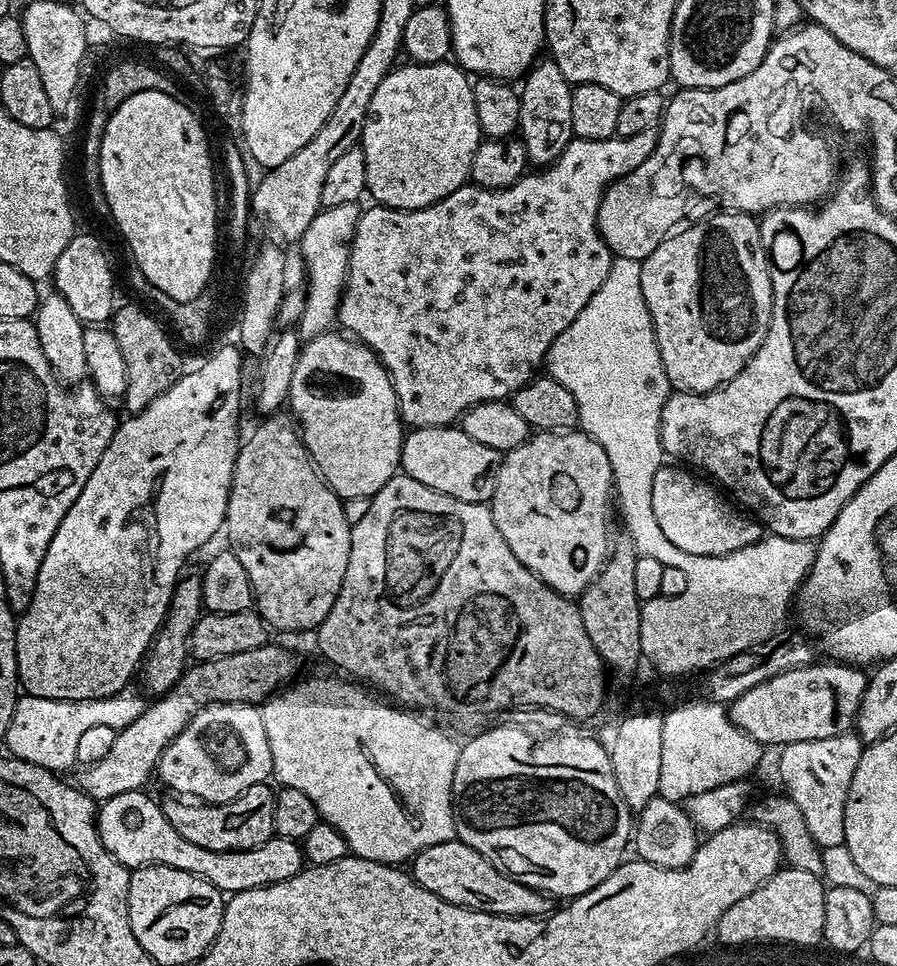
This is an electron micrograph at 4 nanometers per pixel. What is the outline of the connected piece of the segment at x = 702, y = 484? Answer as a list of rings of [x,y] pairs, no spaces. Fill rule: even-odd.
[[[662,466],[654,474],[650,502],[654,506],[654,518],[658,518],[658,526],[662,526],[662,534],[666,534],[678,550],[699,556],[721,556],[760,540],[761,525],[741,511],[715,483],[683,467],[668,467]]]

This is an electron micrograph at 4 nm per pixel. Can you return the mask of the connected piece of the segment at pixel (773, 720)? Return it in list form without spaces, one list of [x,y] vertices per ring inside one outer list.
[[[813,662],[798,666],[797,669],[786,670],[777,677],[759,682],[758,686],[746,690],[727,705],[728,716],[740,731],[750,734],[750,738],[762,746],[783,746],[847,733],[855,725],[868,676],[860,666],[827,663]]]

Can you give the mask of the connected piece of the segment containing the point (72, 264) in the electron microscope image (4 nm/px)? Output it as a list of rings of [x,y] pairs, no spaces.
[[[73,235],[66,250],[58,254],[55,280],[55,291],[64,296],[83,325],[104,326],[111,321],[114,305],[117,303],[116,280],[112,277],[112,264],[108,261],[108,256],[104,253],[98,237]]]

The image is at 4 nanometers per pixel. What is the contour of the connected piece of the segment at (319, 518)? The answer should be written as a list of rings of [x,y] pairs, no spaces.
[[[281,410],[275,412],[273,416],[263,417],[259,422],[261,423],[260,428],[254,429],[252,437],[249,440],[247,437],[241,443],[240,452],[236,455],[236,461],[234,462],[234,474],[232,475],[232,485],[228,495],[228,509],[224,515],[226,533],[228,532],[228,540],[232,543],[229,544],[230,550],[236,555],[238,562],[242,562],[246,574],[250,574],[255,611],[260,613],[260,617],[269,629],[281,628],[284,632],[304,632],[307,628],[315,630],[320,627],[320,624],[326,618],[326,614],[330,614],[330,606],[334,606],[334,598],[338,598],[342,578],[346,578],[346,562],[350,558],[350,534],[352,533],[350,516],[348,520],[347,514],[344,513],[345,505],[340,497],[316,471],[316,466],[308,456],[303,440],[300,439],[300,433],[297,431],[298,425],[291,415],[287,411]]]

